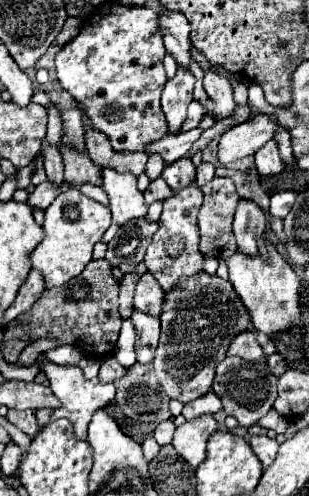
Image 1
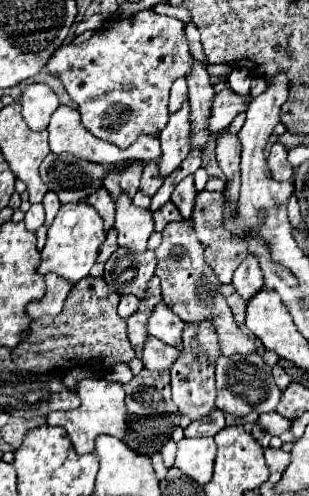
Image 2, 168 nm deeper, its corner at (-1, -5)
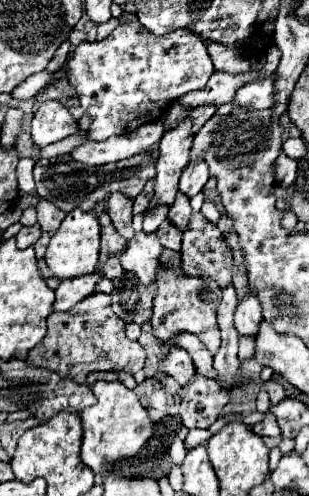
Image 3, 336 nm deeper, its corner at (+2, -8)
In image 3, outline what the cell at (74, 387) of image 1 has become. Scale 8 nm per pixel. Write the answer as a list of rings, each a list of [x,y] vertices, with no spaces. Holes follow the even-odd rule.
[[[96,382],[92,388],[98,402],[80,412],[84,426],[82,440],[82,462],[96,474],[106,474],[116,462],[128,460],[140,452],[148,438],[154,434],[154,422],[150,420],[146,408],[140,404],[138,396],[128,390],[122,382]]]

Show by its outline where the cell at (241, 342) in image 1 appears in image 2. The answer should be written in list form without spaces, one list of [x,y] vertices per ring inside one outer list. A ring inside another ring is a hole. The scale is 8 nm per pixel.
[[[193,219],[167,223],[167,227],[163,229],[163,241],[155,249],[155,255],[157,255],[155,275],[161,279],[161,295],[175,315],[191,323],[211,319],[217,327],[223,355],[237,355],[237,353],[249,355],[257,351],[253,339],[249,339],[243,333],[243,329],[235,323],[233,313],[219,291],[219,279],[211,271],[211,267],[203,261],[203,247],[193,233]]]

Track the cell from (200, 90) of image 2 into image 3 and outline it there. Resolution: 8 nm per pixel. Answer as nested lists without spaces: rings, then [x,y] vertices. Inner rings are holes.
[[[198,160],[198,162],[190,162],[188,168],[182,172],[182,178],[180,178],[180,190],[182,194],[186,194],[188,198],[196,196],[198,192],[202,192],[204,184],[208,182],[208,166],[204,160]]]

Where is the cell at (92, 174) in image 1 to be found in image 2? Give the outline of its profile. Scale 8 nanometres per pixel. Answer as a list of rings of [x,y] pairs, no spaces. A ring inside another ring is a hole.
[[[99,187],[85,201],[97,209],[97,213],[101,215],[101,219],[105,221],[105,231],[109,231],[111,225],[113,225],[113,221],[115,221],[115,203],[113,203],[109,191],[105,187]]]

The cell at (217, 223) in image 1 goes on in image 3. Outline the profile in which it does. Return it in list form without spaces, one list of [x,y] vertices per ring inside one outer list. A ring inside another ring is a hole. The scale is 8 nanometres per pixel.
[[[194,212],[190,218],[190,224],[184,232],[184,238],[182,238],[182,272],[184,272],[184,276],[212,278],[218,282],[220,288],[226,288],[232,280],[232,268],[234,268],[232,248],[224,240],[218,226],[208,222],[202,216],[202,212]]]

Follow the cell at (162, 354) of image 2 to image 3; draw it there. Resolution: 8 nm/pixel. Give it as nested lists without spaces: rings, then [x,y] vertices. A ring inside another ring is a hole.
[[[170,348],[168,358],[160,362],[160,370],[164,374],[172,376],[182,386],[186,386],[196,376],[196,368],[194,368],[188,352],[182,348]]]

